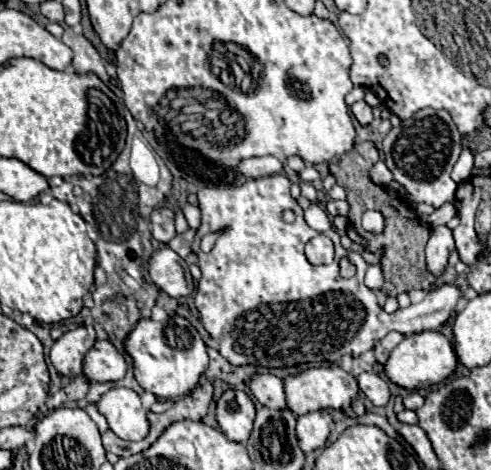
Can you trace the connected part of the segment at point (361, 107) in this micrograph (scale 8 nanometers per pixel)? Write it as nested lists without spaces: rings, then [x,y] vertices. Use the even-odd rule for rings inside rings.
[[[363,99],[351,105],[351,113],[353,113],[353,117],[355,117],[355,119],[357,119],[361,125],[369,125],[369,123],[373,121],[371,107],[369,107],[369,105],[367,105]]]

